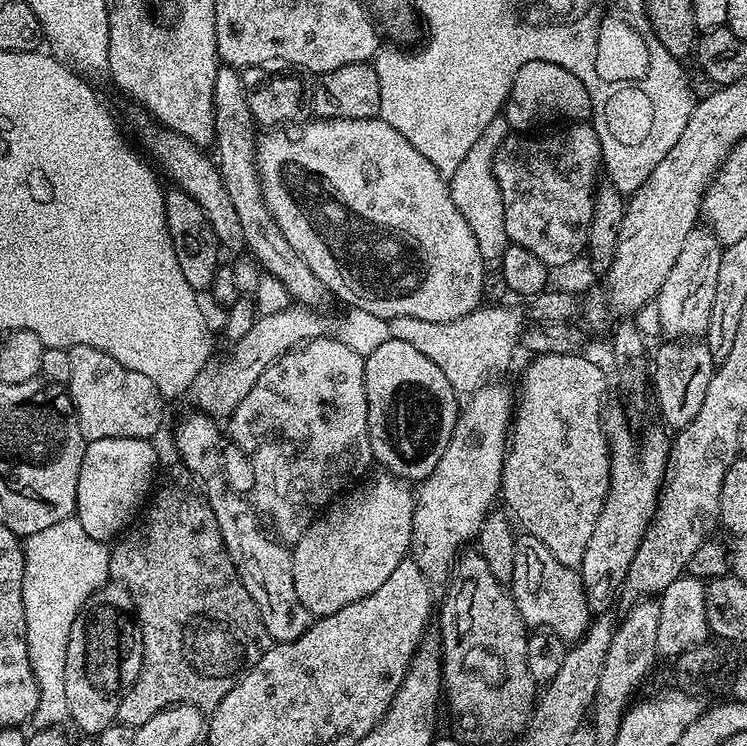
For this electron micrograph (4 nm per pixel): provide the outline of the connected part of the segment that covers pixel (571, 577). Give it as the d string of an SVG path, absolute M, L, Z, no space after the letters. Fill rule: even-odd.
M527 534L516 537L514 578L510 591L525 625L558 634L558 638L566 642L579 640L594 619L579 571L570 566L562 566L562 562L558 562L558 558L554 558L554 554L550 554L550 550L538 542L538 538Z

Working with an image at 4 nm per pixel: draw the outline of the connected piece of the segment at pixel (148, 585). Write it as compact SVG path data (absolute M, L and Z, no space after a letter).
M177 466L177 468L170 469L165 474L164 481L162 480L163 476L159 481L158 487L151 493L150 503L143 513L143 516L145 515L144 521L142 521L142 516L139 523L129 527L119 537L118 543L115 545L117 548L113 547L111 549L108 558L109 577L115 583L121 584L134 598L136 619L140 621L142 642L144 643L144 657L142 658L140 673L138 678L132 683L132 688L122 698L122 702L118 706L118 714L116 715L119 723L131 724L133 726L150 722L150 718L154 718L154 714L158 714L172 704L193 704L194 707L201 710L216 708L218 702L222 702L222 698L226 698L226 694L230 694L232 687L240 681L240 677L249 668L254 667L258 662L258 658L262 658L262 654L266 654L266 650L273 643L270 634L266 634L266 626L262 626L262 614L258 614L258 606L254 606L254 598L250 598L250 594L246 594L246 586L242 586L242 578L238 578L238 574L234 570L234 562L230 562L230 554L222 542L222 530L218 530L218 518L210 506L210 502L196 473L186 467Z

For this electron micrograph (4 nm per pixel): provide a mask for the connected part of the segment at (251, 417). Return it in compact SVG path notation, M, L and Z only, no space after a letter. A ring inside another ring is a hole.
M325 334L307 340L305 344L289 350L285 356L278 357L271 366L262 370L262 378L254 382L250 394L238 402L230 417L231 423L237 424L236 436L241 446L252 451L251 503L270 525L271 531L285 542L299 540L318 513L327 509L330 501L339 497L349 485L359 481L365 475L363 472L368 464L373 463L368 433L364 357L350 350L343 340L331 340L330 336Z

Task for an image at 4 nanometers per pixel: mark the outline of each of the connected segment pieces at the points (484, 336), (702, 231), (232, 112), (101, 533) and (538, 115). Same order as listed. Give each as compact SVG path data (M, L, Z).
M481 306L454 322L422 322L422 318L399 316L388 321L392 339L410 342L414 350L426 354L456 392L457 397L470 398L479 388L489 383L495 372L500 372L512 360L526 327L524 316L516 308Z
M702 226L694 228L686 238L681 253L674 260L673 269L662 282L662 288L654 301L660 315L661 333L667 339L692 340L708 331L723 249L720 240Z
M227 66L217 67L214 78L214 126L216 138L214 141L215 155L218 157L218 167L222 182L226 182L226 191L234 202L234 211L238 213L242 225L244 245L253 260L268 272L293 296L300 306L316 306L319 300L329 299L328 288L314 278L314 270L306 266L302 254L286 242L286 234L278 228L274 214L266 206L266 198L260 185L260 171L256 169L256 141L258 125L252 119L250 106L246 102L246 90L241 69Z
M98 438L85 443L82 470L78 470L74 519L82 522L82 530L90 538L115 541L137 519L157 479L154 445L152 440L142 438Z
M535 60L534 62L526 62L526 66L522 66L522 70L518 70L518 74L510 86L508 100L504 103L502 109L502 119L509 129L517 128L518 131L524 132L527 128L532 128L535 124L542 123L543 120L584 122L589 119L588 115L593 115L593 112L590 94L586 90L586 86L582 86L582 82L578 78L574 78L574 74L570 74L570 70L566 70L554 62Z

